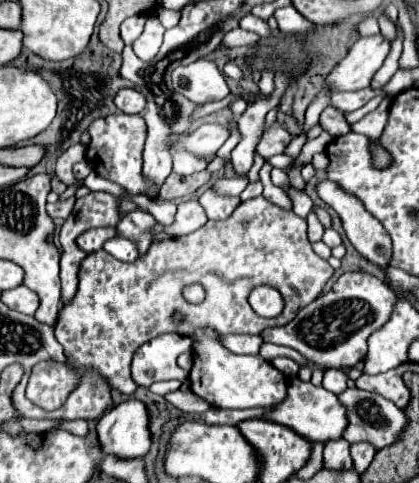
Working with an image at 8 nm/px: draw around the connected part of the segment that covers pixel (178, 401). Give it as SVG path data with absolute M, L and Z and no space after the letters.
M178 389L174 393L168 393L166 399L184 413L204 413L210 407L210 403L206 403L202 397L198 397L192 391L180 391Z

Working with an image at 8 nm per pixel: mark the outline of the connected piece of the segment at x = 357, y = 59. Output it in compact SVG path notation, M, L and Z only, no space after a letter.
M370 35L356 41L348 55L328 75L332 91L356 91L370 85L374 73L382 67L390 53L390 41L384 35Z

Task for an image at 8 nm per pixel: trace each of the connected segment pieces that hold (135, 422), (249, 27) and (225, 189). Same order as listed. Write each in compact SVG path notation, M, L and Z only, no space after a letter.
M130 399L116 405L98 421L96 433L98 433L98 443L104 457L114 455L120 459L136 459L136 457L146 455L146 451L150 449L150 431L148 431L148 413L146 413L144 403Z
M244 17L242 23L240 23L240 27L246 29L246 31L254 31L254 33L258 33L262 39L280 35L280 31L270 31L268 25L266 25L262 19L258 19L258 17Z
M219 178L213 185L220 195L239 196L246 188L249 181L247 178Z

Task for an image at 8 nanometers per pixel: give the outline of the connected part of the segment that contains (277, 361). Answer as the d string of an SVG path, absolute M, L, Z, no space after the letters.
M277 357L272 361L274 367L276 367L281 373L284 373L286 378L297 377L299 371L299 365L288 357Z

